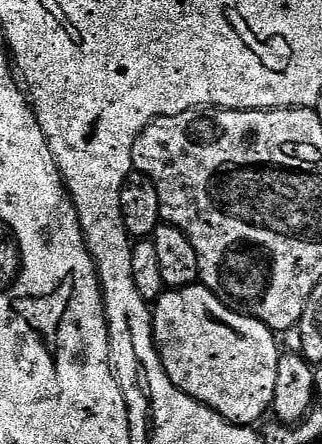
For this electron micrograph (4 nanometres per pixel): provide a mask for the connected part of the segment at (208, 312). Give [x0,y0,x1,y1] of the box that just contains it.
[151,283,282,427]

